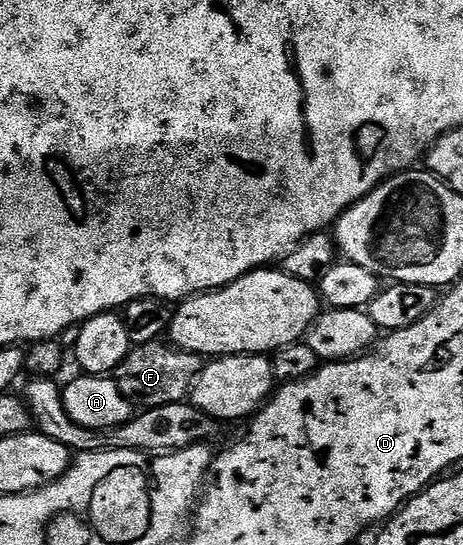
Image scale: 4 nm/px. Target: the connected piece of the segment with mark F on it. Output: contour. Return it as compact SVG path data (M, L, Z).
M159 340L134 346L130 355L114 369L112 377L131 406L149 408L187 401L203 365L203 355L179 350L177 346Z

